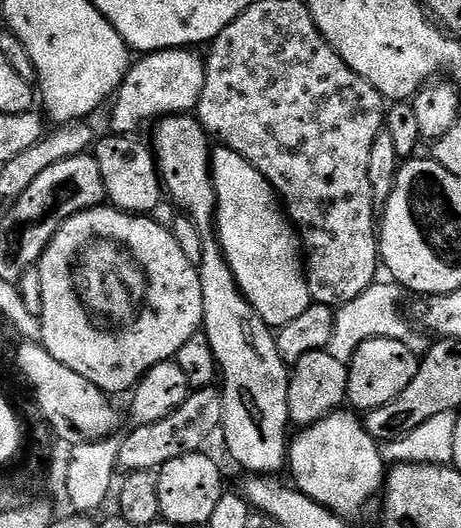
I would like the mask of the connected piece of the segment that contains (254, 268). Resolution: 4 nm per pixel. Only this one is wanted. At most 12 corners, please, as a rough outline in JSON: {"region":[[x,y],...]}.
{"region":[[236,151],[210,159],[216,236],[266,325],[312,304],[298,230]]}

